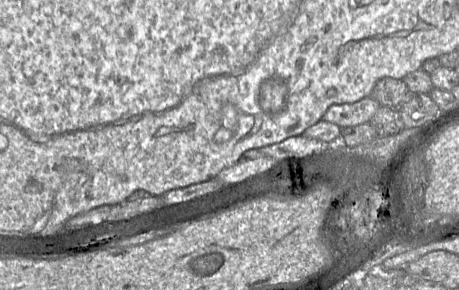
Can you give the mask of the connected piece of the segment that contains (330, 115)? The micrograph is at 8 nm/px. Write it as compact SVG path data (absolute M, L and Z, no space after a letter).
M370 96L354 103L331 105L322 120L341 128L369 122L381 105Z

